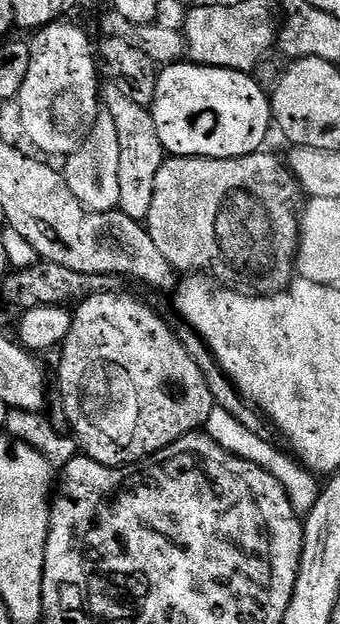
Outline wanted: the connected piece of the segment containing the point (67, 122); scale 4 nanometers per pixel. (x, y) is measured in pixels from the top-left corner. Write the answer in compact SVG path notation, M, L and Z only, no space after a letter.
M56 21L40 28L31 39L31 69L27 69L27 81L23 81L23 89L17 94L16 106L21 106L21 131L38 147L40 154L45 157L53 157L49 155L61 155L60 157L68 157L71 153L75 153L75 149L79 149L79 145L87 137L87 133L95 125L98 115L103 111L103 85L101 81L97 81L97 71L99 75L99 59L95 54L95 43L89 40L89 35L81 27L76 27L73 23L65 23L69 21Z

